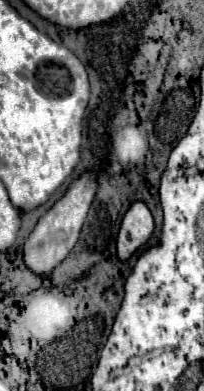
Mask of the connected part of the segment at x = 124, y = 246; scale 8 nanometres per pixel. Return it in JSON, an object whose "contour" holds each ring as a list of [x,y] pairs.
{"contour":[[[133,202],[121,220],[117,234],[117,256],[119,260],[129,260],[131,254],[143,246],[153,234],[155,222],[149,208],[143,202]]]}

